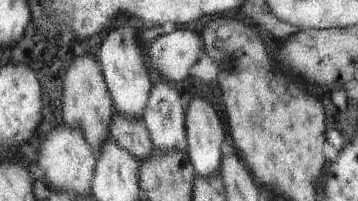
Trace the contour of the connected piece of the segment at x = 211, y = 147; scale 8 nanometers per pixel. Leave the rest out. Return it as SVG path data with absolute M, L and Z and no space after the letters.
M199 94L186 111L186 155L199 178L213 176L219 171L224 156L221 144L225 141L222 124L213 107Z

